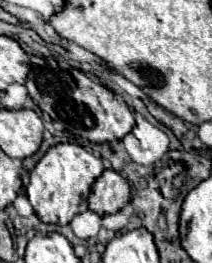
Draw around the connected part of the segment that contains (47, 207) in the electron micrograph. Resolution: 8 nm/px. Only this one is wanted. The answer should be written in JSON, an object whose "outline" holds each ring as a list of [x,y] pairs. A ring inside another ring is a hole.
{"outline":[[[58,143],[50,147],[32,169],[30,183],[26,187],[26,195],[38,219],[44,223],[68,225],[74,215],[88,209],[86,199],[88,199],[90,187],[102,171],[104,171],[102,159],[94,157],[92,153],[88,153],[84,147],[76,143]]]}

